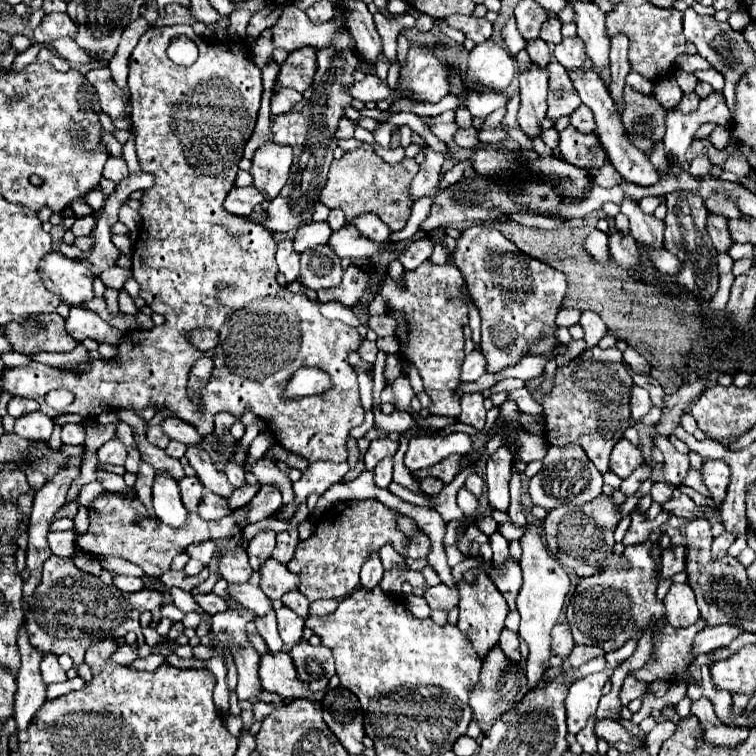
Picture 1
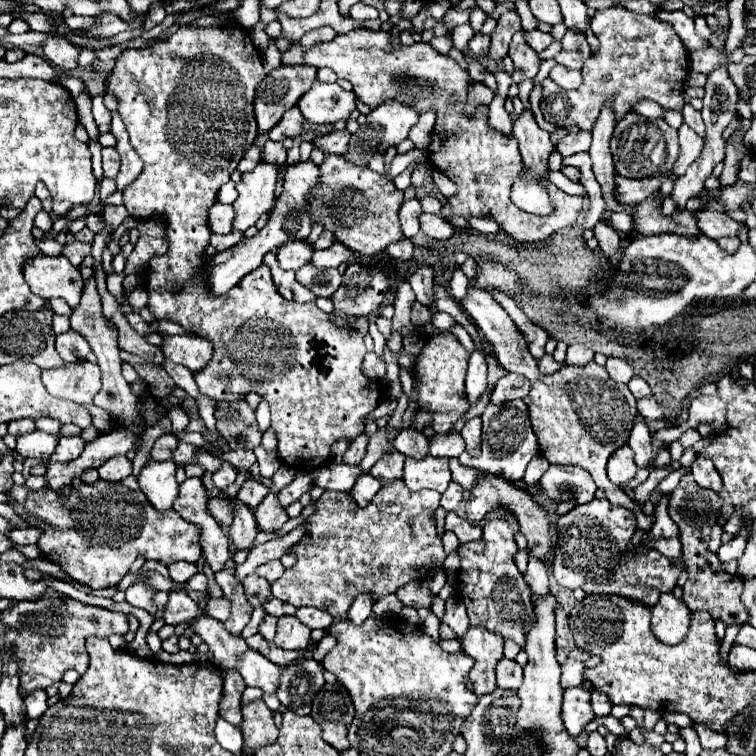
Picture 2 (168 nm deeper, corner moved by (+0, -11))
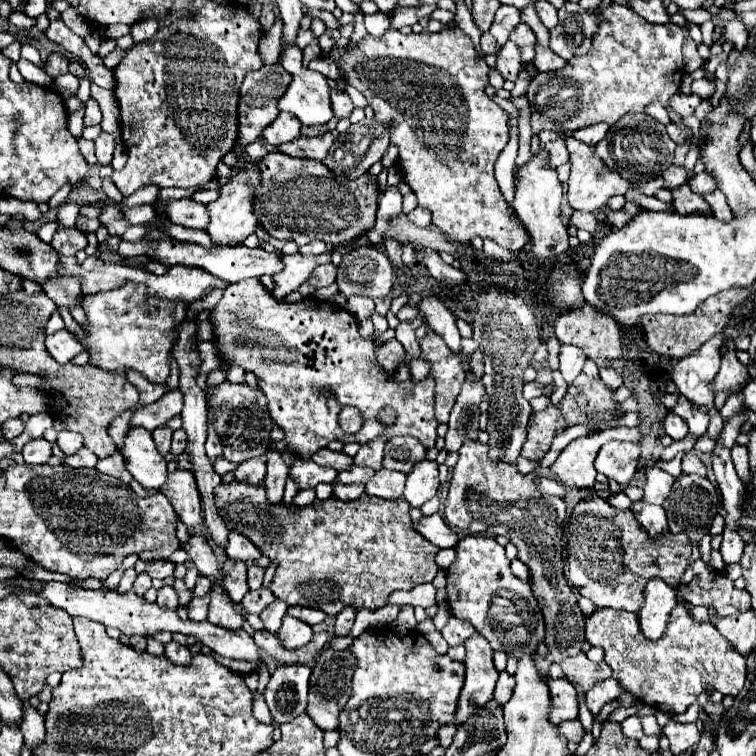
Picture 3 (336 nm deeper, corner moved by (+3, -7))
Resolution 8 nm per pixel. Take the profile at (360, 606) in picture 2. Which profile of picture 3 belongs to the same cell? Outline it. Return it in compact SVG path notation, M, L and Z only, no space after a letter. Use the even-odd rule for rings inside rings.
M347 606L335 620L335 630L333 634L335 636L349 636L351 628L353 628L353 622L355 622L355 610L353 606Z

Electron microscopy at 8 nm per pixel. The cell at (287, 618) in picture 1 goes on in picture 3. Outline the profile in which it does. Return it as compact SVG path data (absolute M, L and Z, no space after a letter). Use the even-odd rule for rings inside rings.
M285 616L283 626L279 628L277 636L285 648L301 648L311 640L311 626L305 624L303 620Z

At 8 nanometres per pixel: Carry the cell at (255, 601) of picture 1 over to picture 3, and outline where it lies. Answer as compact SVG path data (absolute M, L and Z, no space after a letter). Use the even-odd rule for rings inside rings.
M209 594L205 598L193 598L189 602L189 618L191 620L207 620L207 606L209 606Z

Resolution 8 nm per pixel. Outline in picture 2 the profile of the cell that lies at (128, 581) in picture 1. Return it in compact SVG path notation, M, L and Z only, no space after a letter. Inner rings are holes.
M138 582L138 584L132 584L132 586L126 590L126 602L132 604L132 606L136 606L136 608L144 608L144 610L148 610L150 614L154 614L156 610L154 610L154 606L152 606L152 594L154 594L154 592L152 592L146 584Z

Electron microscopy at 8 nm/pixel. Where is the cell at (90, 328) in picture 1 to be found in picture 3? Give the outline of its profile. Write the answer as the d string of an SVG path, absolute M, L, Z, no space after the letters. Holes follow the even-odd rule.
M59 330L51 336L47 336L45 346L47 346L47 352L51 354L51 358L55 358L55 362L59 362L59 364L67 364L73 356L83 352L81 342L67 330Z

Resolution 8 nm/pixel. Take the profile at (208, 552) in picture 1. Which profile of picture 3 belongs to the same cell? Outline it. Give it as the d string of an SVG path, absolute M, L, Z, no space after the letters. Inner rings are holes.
M139 560L135 564L135 570L137 572L147 572L151 578L167 578L173 574L173 564L171 562L165 562L165 560L157 560L157 562L145 562L145 560Z

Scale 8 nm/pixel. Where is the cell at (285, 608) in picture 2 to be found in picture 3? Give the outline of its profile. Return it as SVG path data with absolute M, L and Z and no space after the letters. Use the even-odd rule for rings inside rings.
M259 588L259 590L251 590L243 596L241 600L241 606L245 612L249 614L259 614L261 610L265 610L265 606L269 606L271 602L275 600L273 592L267 590L267 588Z

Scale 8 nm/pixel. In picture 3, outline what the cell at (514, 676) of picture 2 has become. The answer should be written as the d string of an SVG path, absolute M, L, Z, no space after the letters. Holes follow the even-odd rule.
M501 672L499 674L499 680L497 680L497 688L495 688L495 696L493 700L499 704L499 706L505 706L513 694L513 684L515 684L515 678L507 672Z

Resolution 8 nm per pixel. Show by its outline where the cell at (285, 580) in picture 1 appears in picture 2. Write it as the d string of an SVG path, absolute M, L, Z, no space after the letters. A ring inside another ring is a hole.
M250 574L244 578L242 582L244 590L246 590L246 598L248 602L254 606L254 608L260 608L264 606L264 600L268 600L268 596L272 596L272 590L270 590L270 582L256 576L256 574Z

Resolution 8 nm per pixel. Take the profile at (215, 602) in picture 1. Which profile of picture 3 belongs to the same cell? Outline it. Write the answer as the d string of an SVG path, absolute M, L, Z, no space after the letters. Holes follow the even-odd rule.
M163 586L159 592L157 592L157 604L165 606L165 608L173 608L177 610L177 592L173 590L173 586Z

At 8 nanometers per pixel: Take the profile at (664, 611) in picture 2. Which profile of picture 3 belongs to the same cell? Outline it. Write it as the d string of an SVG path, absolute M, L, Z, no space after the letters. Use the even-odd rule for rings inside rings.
M661 578L649 580L645 584L645 604L637 612L639 628L645 638L659 640L667 628L667 620L671 610L677 606L677 590L667 586Z

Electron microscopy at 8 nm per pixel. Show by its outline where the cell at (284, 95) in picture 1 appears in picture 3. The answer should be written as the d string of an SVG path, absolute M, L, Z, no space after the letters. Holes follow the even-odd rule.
M279 112L277 120L273 120L273 124L269 124L269 128L265 128L263 138L269 144L277 146L277 144L299 138L299 128L301 128L301 122L297 122L295 116L291 116L289 112Z

